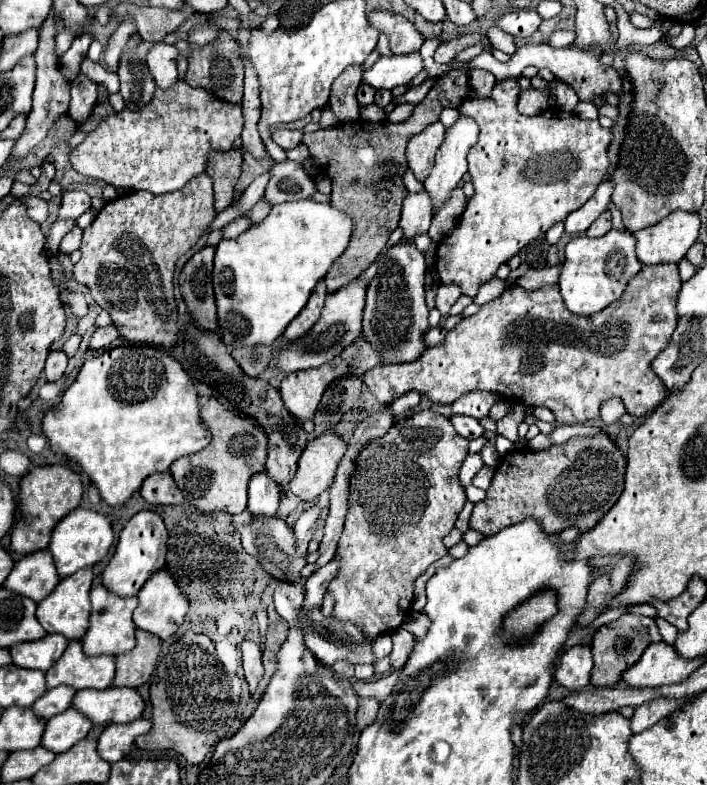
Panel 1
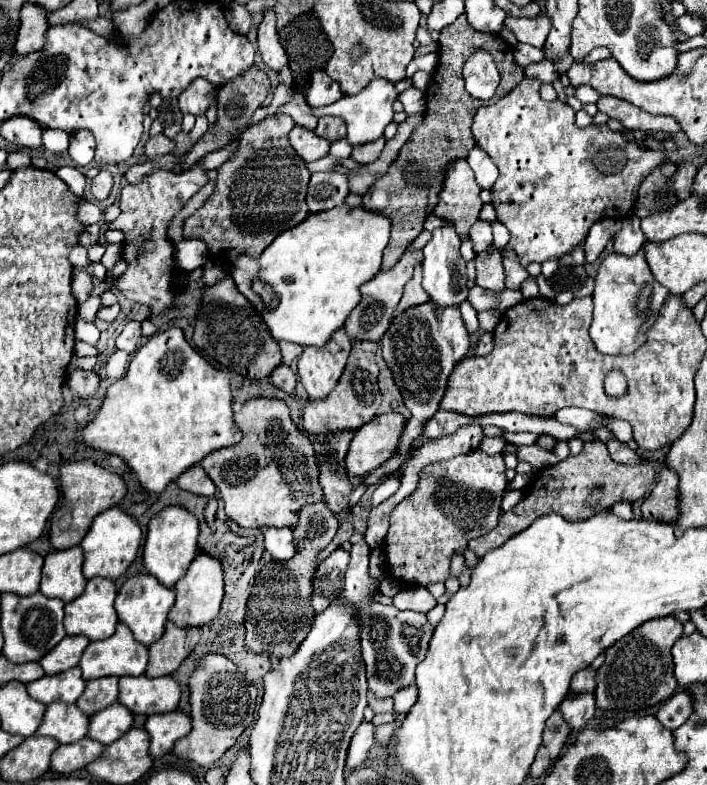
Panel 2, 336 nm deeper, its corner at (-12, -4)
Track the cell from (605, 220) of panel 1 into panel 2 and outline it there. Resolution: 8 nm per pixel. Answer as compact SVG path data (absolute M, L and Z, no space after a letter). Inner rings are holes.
M638 216L626 218L620 232L614 236L612 242L614 242L614 252L626 254L626 256L636 254L642 248L642 244L646 242L646 238L640 230L640 218Z

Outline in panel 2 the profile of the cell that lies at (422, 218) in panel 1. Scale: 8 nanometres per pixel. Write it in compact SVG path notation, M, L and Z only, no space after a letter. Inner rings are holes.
M416 264L416 266L414 266L414 276L412 276L412 280L404 286L404 294L402 294L402 300L400 300L394 316L396 316L398 312L404 312L406 308L410 308L410 306L414 306L414 304L424 304L426 300L430 300L430 296L428 296L428 294L424 292L424 288L422 288L422 268L420 268L420 264Z

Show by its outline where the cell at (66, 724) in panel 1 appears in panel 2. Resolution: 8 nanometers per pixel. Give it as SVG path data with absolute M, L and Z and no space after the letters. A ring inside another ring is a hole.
M114 702L110 708L104 708L102 712L96 712L90 716L90 726L88 726L88 738L108 746L110 742L118 740L124 732L130 730L132 726L132 712L122 708L122 704Z

